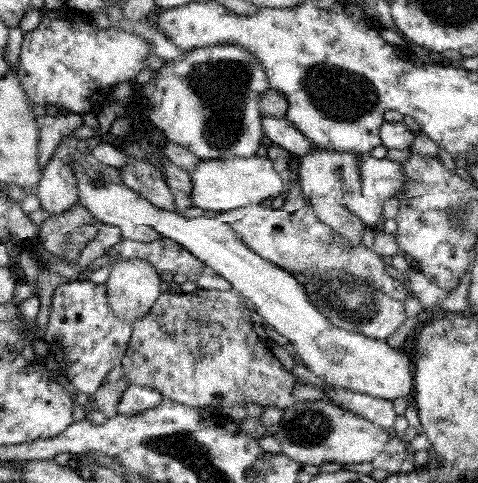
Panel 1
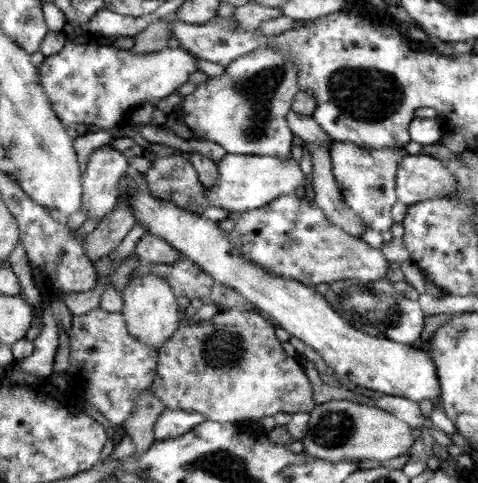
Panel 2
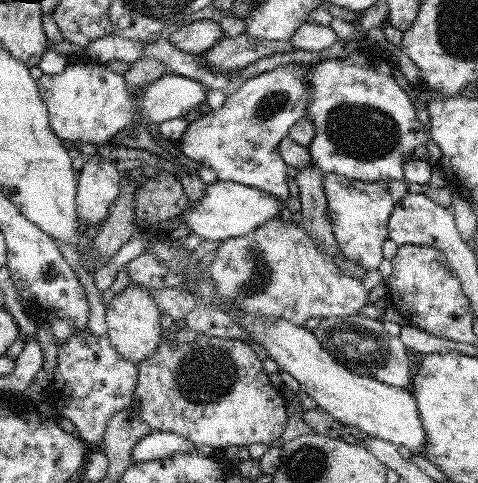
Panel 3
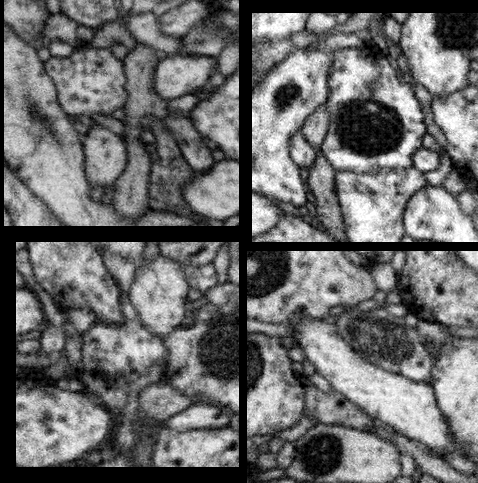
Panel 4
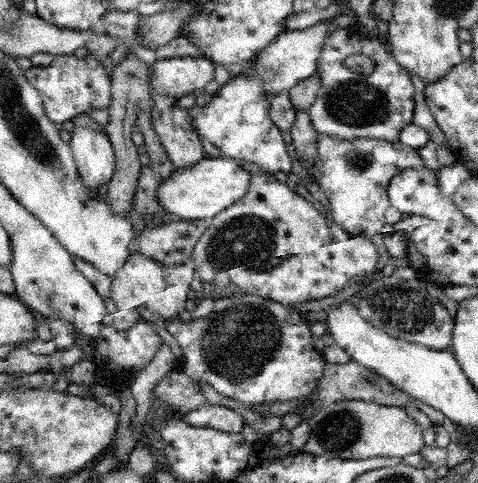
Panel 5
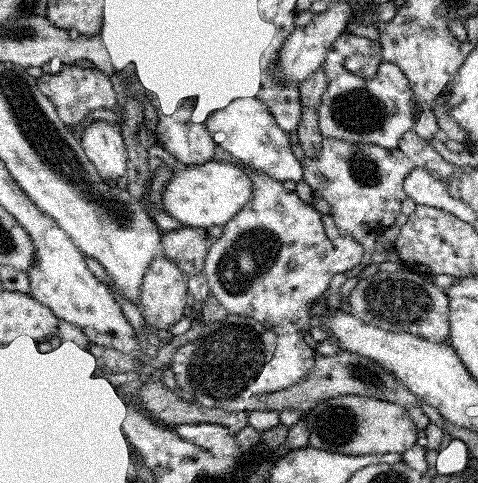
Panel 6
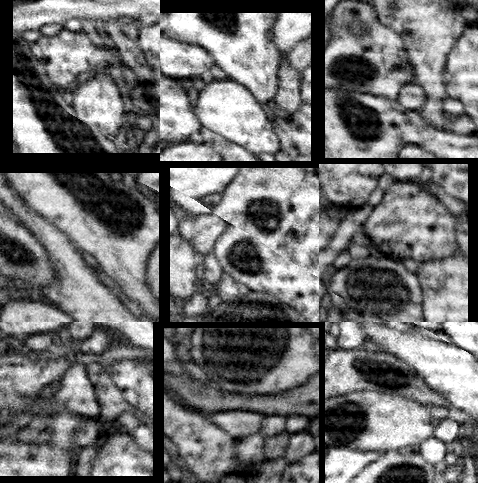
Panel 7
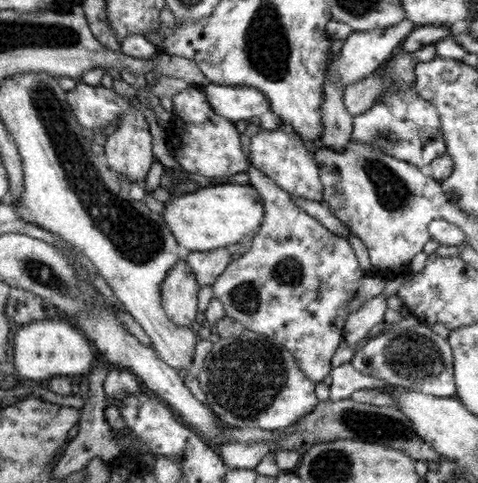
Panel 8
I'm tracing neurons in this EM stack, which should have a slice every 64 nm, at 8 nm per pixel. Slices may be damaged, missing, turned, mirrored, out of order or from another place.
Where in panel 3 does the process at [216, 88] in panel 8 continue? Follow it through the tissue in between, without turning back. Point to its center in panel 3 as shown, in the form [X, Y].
[88, 103]

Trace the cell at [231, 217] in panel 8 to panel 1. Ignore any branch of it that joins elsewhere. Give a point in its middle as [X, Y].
[220, 187]

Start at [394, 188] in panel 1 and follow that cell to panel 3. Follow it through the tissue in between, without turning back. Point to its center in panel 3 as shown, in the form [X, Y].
[415, 220]

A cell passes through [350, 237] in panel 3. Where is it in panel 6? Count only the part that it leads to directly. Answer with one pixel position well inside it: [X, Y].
[360, 185]

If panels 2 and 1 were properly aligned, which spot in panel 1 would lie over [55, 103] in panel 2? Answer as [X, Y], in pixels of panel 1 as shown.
[31, 79]

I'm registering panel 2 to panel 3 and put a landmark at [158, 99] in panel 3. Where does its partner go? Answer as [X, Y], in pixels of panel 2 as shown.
[161, 75]

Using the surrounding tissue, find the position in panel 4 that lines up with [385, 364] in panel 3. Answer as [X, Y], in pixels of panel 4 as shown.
[401, 356]

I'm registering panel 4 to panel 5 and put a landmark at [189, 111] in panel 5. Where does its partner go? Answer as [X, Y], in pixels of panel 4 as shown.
[198, 110]

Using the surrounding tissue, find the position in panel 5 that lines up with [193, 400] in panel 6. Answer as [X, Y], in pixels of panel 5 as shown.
[210, 384]

